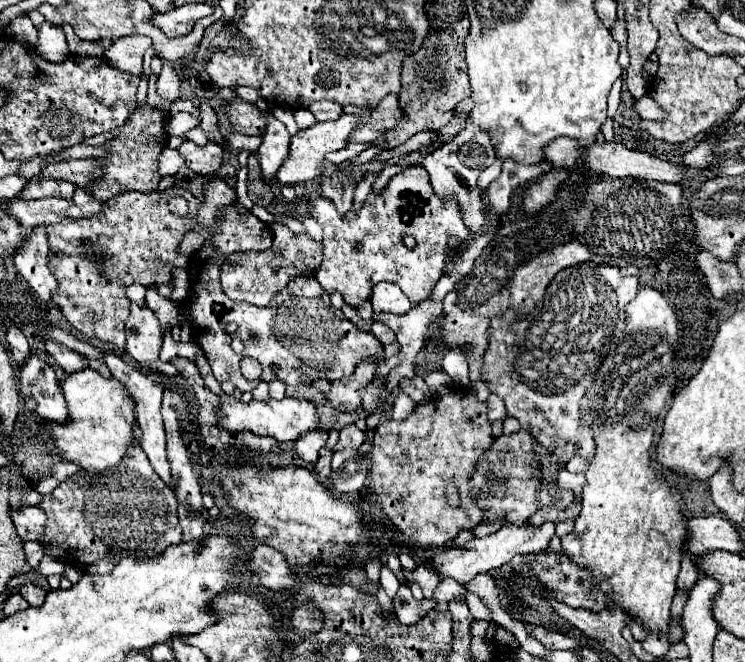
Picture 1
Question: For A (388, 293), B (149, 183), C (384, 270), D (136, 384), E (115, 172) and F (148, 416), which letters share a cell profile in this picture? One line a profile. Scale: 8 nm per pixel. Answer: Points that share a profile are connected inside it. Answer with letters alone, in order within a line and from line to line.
A
B E
C
D F

